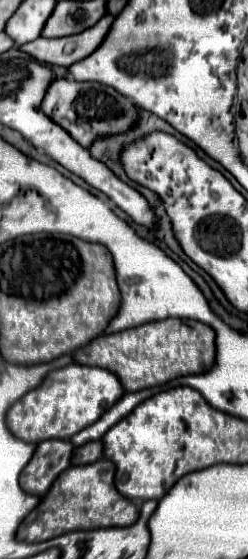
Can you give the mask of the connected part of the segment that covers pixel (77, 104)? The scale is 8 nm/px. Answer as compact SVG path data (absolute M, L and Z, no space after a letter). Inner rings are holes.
M57 78L49 86L41 110L49 114L53 122L63 126L85 148L91 148L97 138L119 136L133 130L141 118L141 108L115 88L97 82L77 82L71 78Z

